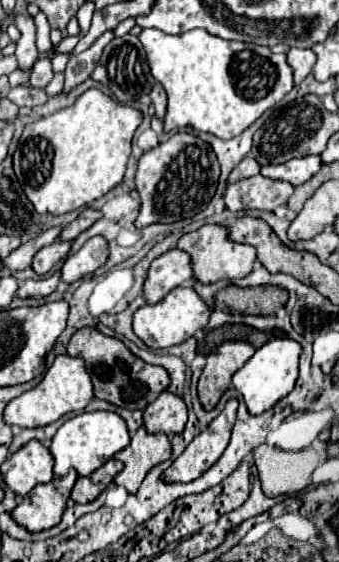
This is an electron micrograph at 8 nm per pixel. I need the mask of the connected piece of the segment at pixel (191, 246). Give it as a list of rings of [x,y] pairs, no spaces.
[[[204,224],[196,232],[184,234],[178,240],[178,248],[186,250],[192,256],[194,276],[198,282],[204,282],[204,284],[248,276],[254,268],[254,262],[256,262],[256,248],[250,244],[232,242],[228,228],[220,226],[220,224]]]

